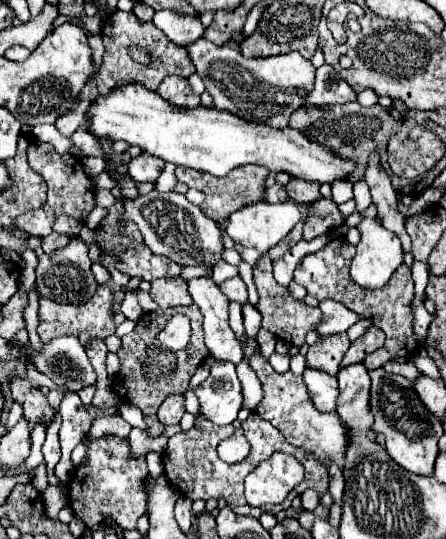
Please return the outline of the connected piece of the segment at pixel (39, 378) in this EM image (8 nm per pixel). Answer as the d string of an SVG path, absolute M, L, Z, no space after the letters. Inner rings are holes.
M28 361L26 363L26 369L27 369L27 378L34 387L46 386L49 389L59 389L63 392L63 394L69 392L67 387L63 385L58 386L56 383L51 381L50 378L46 377L44 374L36 370L34 364L31 361Z

